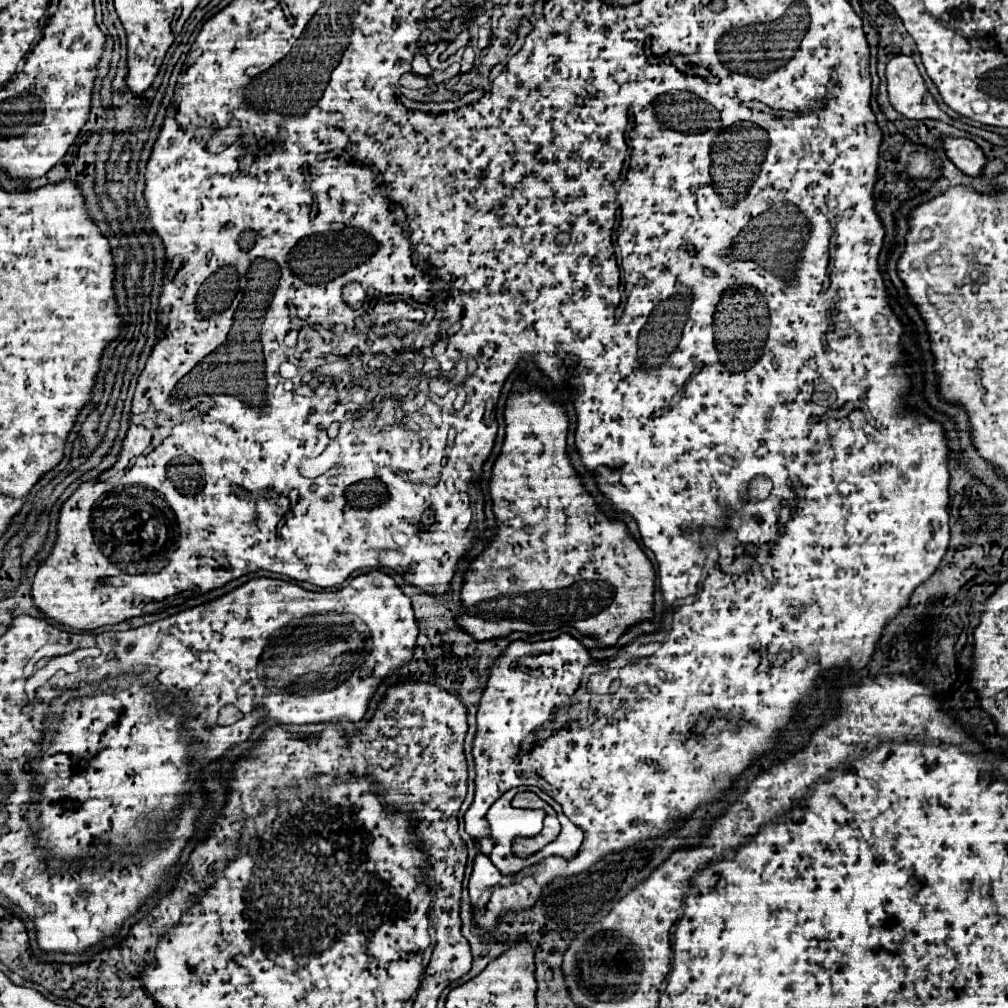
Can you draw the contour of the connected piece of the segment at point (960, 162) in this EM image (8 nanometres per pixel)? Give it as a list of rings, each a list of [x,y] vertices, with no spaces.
[[[945,138],[945,152],[949,160],[967,176],[971,178],[981,178],[983,170],[987,166],[987,156],[983,150],[967,138]]]

